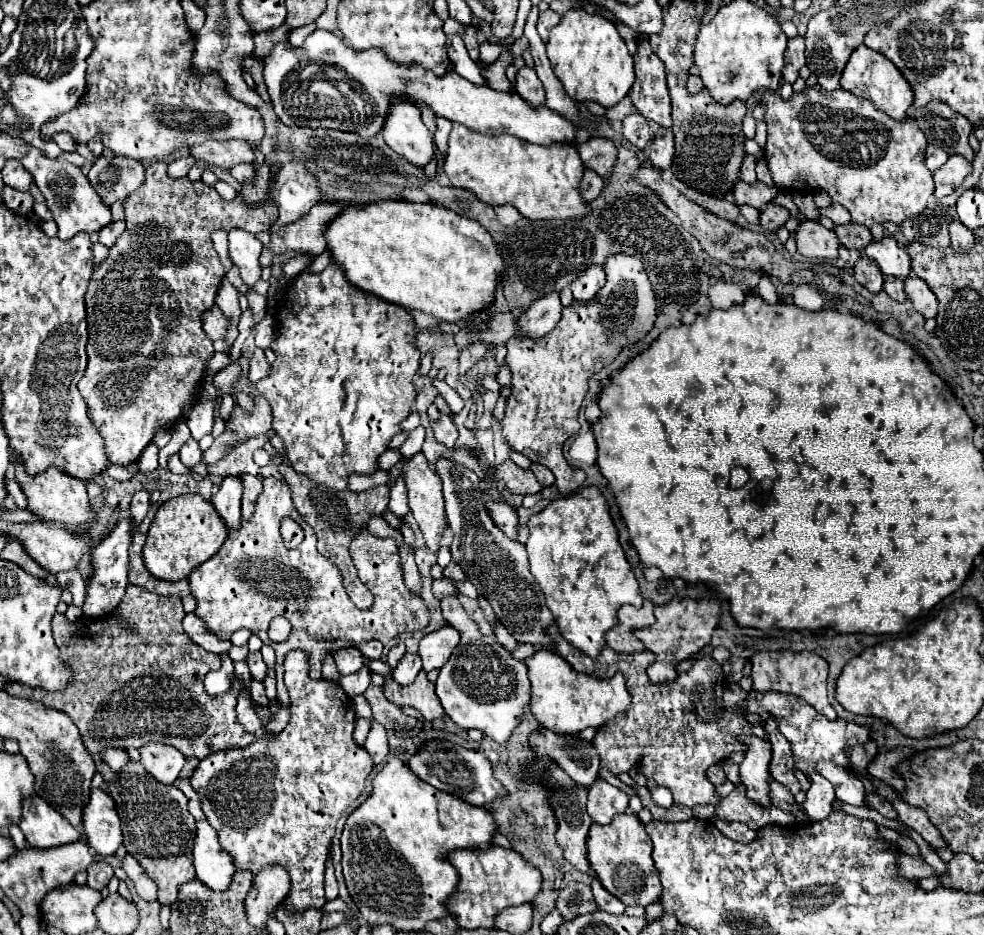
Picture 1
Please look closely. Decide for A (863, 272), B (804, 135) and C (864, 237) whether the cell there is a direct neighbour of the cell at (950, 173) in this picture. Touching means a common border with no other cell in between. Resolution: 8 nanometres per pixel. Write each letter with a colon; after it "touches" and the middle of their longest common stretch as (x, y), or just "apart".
A: apart
B: touches (934, 185)
C: apart

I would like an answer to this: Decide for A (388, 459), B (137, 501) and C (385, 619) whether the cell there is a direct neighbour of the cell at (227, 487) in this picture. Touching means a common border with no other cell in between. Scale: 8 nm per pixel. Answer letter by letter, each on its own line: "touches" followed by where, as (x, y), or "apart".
A: apart
B: apart
C: touches (236, 527)

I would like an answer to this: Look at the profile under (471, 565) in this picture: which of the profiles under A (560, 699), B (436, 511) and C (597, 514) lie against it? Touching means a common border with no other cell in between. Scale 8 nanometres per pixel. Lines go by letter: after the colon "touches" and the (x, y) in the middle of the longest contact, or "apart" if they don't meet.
A: touches (546, 648)
B: touches (443, 496)
C: touches (538, 585)

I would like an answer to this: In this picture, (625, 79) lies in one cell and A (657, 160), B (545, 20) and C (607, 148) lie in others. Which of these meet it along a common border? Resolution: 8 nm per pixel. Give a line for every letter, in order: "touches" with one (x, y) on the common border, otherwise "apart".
A: apart
B: touches (552, 28)
C: apart

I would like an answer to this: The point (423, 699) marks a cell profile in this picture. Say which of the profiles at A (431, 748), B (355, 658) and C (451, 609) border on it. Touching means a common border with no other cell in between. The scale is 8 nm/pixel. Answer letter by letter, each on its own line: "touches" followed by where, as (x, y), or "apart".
A: apart
B: apart
C: touches (438, 699)

